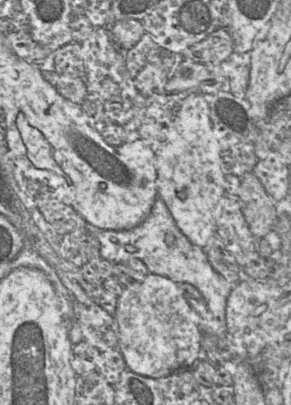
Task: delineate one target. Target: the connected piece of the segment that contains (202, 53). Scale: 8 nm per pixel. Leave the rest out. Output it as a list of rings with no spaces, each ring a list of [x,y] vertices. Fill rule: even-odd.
[[[218,28],[202,41],[190,46],[182,57],[192,61],[220,65],[234,52],[234,41],[228,29]]]

